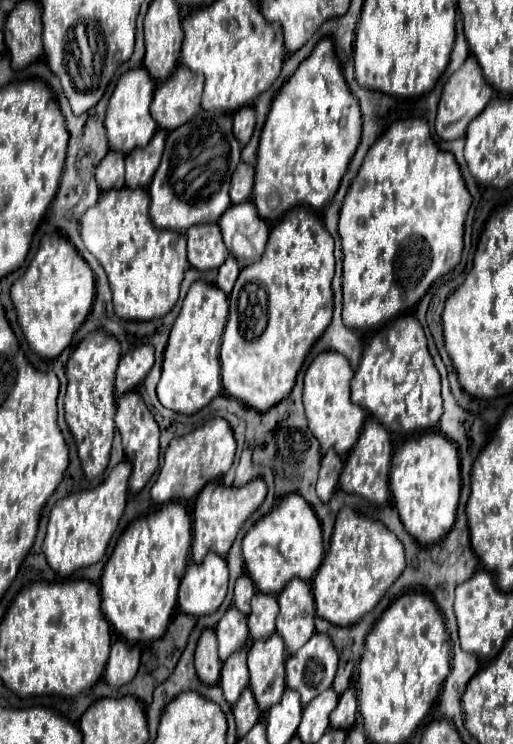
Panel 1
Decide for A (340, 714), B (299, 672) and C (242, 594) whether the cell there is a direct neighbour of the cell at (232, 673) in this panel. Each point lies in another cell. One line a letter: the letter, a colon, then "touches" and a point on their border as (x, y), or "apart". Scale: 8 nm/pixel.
A: apart
B: apart
C: apart

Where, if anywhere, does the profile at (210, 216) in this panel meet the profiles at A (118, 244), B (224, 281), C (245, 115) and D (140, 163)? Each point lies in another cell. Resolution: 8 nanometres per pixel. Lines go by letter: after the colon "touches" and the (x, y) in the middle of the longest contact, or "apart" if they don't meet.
A: touches (152, 220)
B: apart
C: touches (233, 132)
D: touches (160, 160)

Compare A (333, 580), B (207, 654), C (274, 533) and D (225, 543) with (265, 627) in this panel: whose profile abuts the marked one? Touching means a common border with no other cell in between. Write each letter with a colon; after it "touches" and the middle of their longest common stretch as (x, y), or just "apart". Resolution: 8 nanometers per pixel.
A: apart
B: apart
C: touches (267, 592)
D: apart

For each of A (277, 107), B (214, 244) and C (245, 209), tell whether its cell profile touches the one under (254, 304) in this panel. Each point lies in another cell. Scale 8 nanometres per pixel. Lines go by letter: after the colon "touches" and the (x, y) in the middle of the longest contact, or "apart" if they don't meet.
A: touches (296, 206)
B: apart
C: touches (263, 251)

